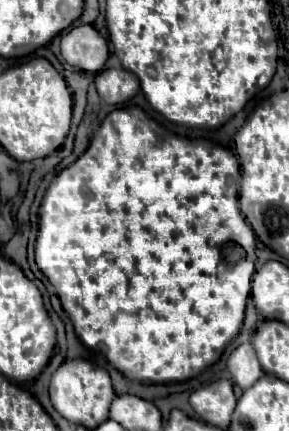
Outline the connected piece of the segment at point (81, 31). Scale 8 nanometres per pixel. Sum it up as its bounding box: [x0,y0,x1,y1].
[61,24,109,72]

